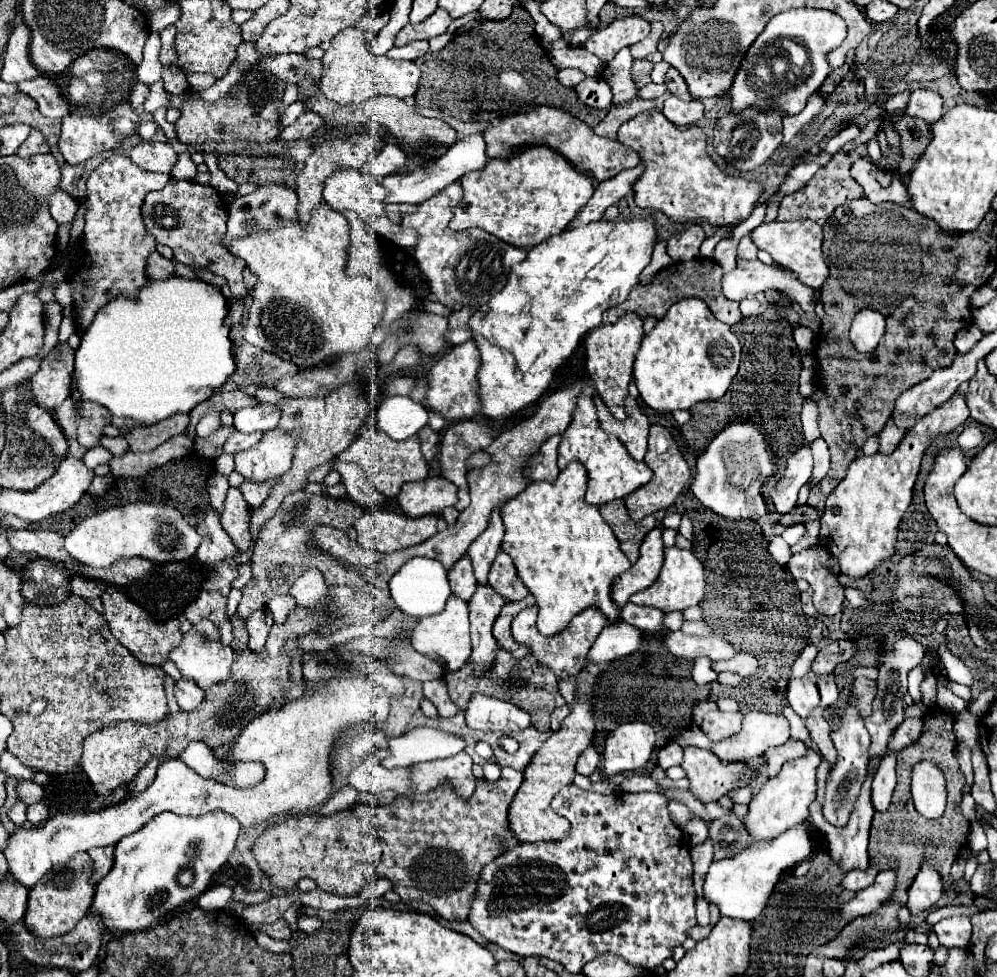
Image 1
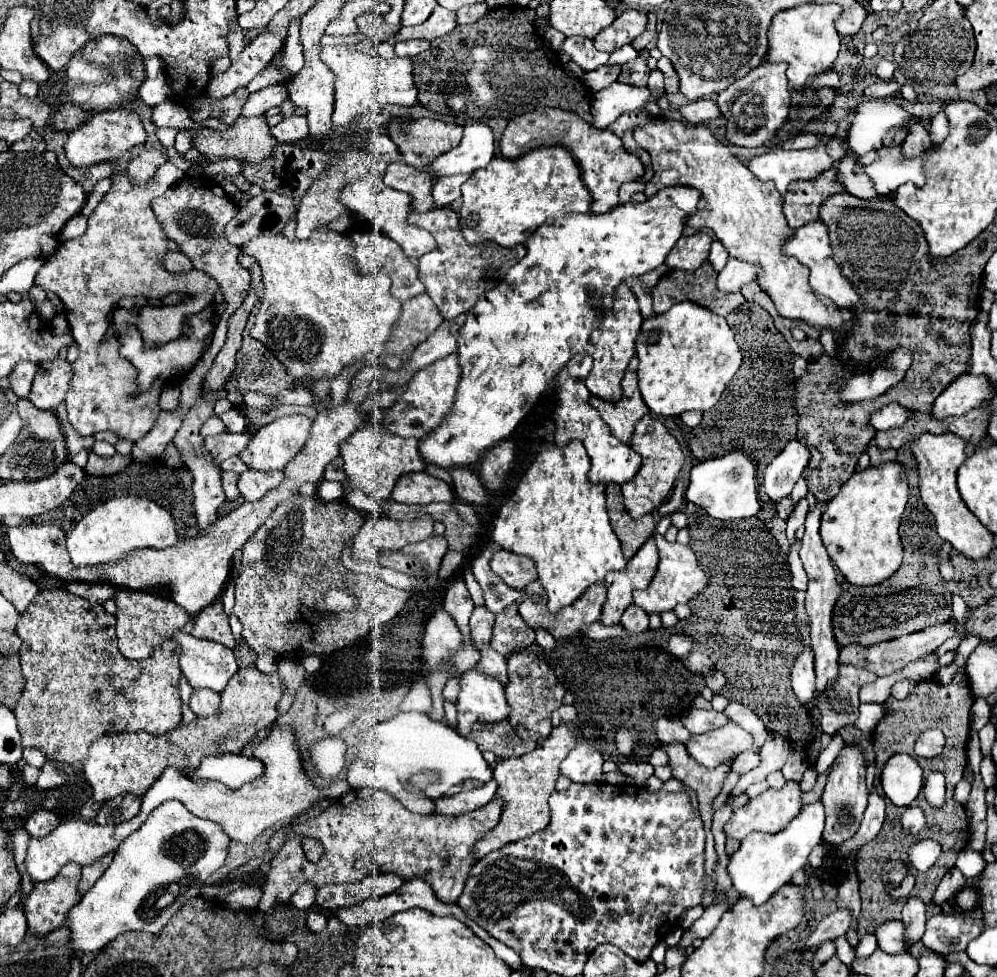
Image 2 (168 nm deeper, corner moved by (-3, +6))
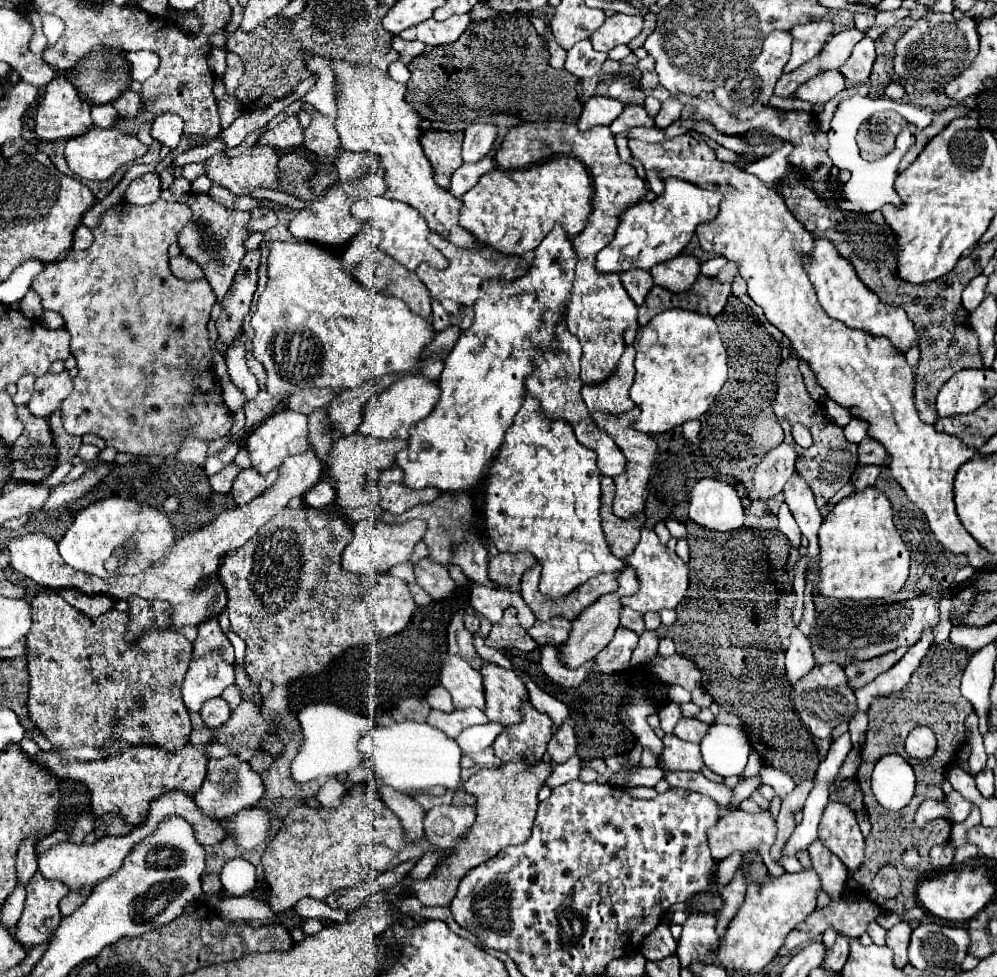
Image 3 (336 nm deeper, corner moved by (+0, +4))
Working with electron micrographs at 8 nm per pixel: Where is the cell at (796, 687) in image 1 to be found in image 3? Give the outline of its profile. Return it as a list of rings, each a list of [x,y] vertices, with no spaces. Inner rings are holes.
[[[793,628],[789,636],[789,646],[785,650],[785,668],[787,668],[789,682],[791,684],[799,682],[813,666],[815,660],[813,660],[809,640],[805,638],[805,634],[801,634],[801,630]]]

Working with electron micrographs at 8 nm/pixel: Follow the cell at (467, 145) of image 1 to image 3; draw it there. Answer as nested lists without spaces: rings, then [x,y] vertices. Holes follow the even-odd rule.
[[[469,124],[463,138],[463,162],[479,162],[493,148],[497,128],[491,124]]]

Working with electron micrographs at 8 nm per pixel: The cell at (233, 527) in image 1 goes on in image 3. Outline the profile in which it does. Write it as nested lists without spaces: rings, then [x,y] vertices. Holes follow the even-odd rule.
[[[231,462],[231,464],[225,466],[219,474],[211,476],[211,478],[209,478],[209,484],[211,484],[211,488],[213,488],[215,492],[227,494],[227,492],[231,492],[231,484],[233,484],[233,480],[237,478],[239,472],[241,472],[241,468]]]

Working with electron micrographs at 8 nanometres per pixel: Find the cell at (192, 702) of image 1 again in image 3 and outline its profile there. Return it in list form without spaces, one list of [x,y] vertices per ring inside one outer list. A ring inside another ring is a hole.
[[[213,698],[209,702],[205,702],[203,710],[201,710],[201,718],[209,728],[221,728],[231,716],[231,708],[223,698]]]

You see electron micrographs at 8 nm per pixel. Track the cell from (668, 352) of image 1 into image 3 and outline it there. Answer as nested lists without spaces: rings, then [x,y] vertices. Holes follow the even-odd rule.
[[[665,310],[637,330],[633,346],[637,350],[637,372],[629,394],[641,410],[633,422],[633,428],[639,432],[659,434],[689,420],[699,420],[727,380],[727,354],[717,324],[709,316],[685,310]]]

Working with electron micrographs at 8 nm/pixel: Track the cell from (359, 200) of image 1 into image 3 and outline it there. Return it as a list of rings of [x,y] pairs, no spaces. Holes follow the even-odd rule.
[[[383,196],[377,198],[363,198],[359,202],[355,202],[351,206],[351,214],[359,220],[363,220],[367,226],[379,228],[381,230],[381,250],[391,256],[395,262],[403,264],[409,272],[413,272],[421,262],[427,262],[433,268],[445,268],[449,262],[443,258],[443,254],[429,244],[427,236],[429,236],[429,226],[427,222],[417,214],[417,210],[411,210],[411,206],[405,206],[403,202],[397,200],[389,200]],[[385,222],[385,226],[383,226]]]

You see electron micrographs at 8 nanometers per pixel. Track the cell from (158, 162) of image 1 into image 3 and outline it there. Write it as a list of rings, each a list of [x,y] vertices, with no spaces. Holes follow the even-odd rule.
[[[149,172],[149,174],[143,174],[141,178],[137,178],[129,184],[129,188],[125,192],[125,202],[145,206],[145,204],[157,202],[159,194],[161,194],[159,176],[155,172]]]

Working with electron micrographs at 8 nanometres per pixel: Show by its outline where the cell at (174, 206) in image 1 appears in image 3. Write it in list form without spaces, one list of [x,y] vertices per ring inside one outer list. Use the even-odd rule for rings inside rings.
[[[163,190],[161,198],[169,200],[169,202],[185,202],[193,210],[193,218],[181,230],[177,244],[181,248],[181,254],[189,256],[205,270],[207,282],[211,284],[215,296],[221,300],[225,296],[225,292],[229,290],[229,282],[233,282],[233,276],[239,270],[239,262],[243,260],[243,256],[247,252],[243,244],[249,238],[249,232],[245,232],[245,226],[249,224],[249,212],[225,210],[221,204],[213,202],[207,194],[195,194],[195,192],[183,194],[177,198],[169,190]]]

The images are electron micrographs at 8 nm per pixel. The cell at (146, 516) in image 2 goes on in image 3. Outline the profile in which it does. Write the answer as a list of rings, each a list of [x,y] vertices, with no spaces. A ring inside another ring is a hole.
[[[115,496],[95,502],[77,514],[73,526],[59,542],[59,554],[65,560],[65,564],[91,576],[99,578],[109,578],[113,574],[133,576],[161,562],[163,556],[173,548],[173,544],[175,534],[165,512],[137,504],[135,500]],[[111,556],[115,556],[117,566],[113,568],[113,572],[107,572],[105,562]]]

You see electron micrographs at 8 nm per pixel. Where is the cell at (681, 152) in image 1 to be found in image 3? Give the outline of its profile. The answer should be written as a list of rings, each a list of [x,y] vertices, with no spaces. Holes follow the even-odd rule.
[[[683,134],[659,144],[645,144],[641,140],[629,140],[631,154],[643,162],[645,178],[649,184],[655,186],[657,180],[677,176],[683,180],[689,180],[705,190],[715,190],[723,194],[721,210],[713,222],[699,224],[697,226],[697,238],[705,252],[719,254],[727,258],[729,262],[735,262],[739,268],[741,278],[747,282],[747,294],[749,298],[763,308],[765,318],[779,328],[789,340],[791,348],[795,350],[797,358],[805,360],[817,380],[817,384],[827,392],[831,400],[835,400],[839,406],[851,410],[851,416],[861,418],[869,422],[867,436],[881,442],[891,458],[891,474],[899,482],[899,486],[905,490],[907,498],[919,506],[929,522],[931,532],[937,536],[937,540],[951,552],[979,552],[981,546],[975,542],[973,536],[967,534],[963,524],[959,522],[955,514],[955,502],[953,502],[953,478],[961,464],[971,460],[975,456],[975,450],[965,446],[957,436],[949,436],[943,432],[937,432],[931,424],[925,424],[917,416],[917,408],[913,404],[913,388],[915,388],[915,370],[907,364],[905,356],[899,354],[887,338],[873,338],[861,330],[851,330],[845,324],[829,318],[821,304],[817,302],[813,284],[809,282],[809,276],[803,266],[803,254],[811,254],[813,250],[813,236],[789,214],[789,208],[785,206],[785,200],[771,190],[765,182],[755,178],[749,172],[737,170],[729,162],[719,162],[715,158],[713,148],[709,148],[703,140],[693,138],[691,134]]]

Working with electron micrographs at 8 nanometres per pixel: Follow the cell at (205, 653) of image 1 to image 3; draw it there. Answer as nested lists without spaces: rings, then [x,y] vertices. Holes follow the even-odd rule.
[[[211,652],[203,658],[195,658],[191,660],[183,680],[183,702],[189,712],[199,712],[207,700],[221,696],[223,690],[233,682],[235,668],[227,664],[219,654]]]

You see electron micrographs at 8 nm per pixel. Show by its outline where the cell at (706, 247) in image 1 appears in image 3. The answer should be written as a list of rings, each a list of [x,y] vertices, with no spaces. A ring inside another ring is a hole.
[[[721,256],[711,258],[711,260],[707,260],[707,262],[701,264],[701,274],[703,274],[703,276],[715,276],[725,264],[727,264],[727,260],[721,258]]]

